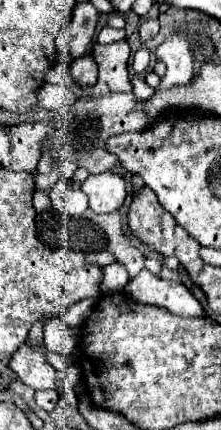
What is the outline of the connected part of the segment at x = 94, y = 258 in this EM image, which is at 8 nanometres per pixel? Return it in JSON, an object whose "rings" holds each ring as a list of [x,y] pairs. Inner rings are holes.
{"rings":[[[104,251],[104,253],[84,253],[84,257],[86,257],[88,263],[94,263],[94,265],[98,265],[98,267],[116,261],[116,259],[112,257],[112,253],[108,253],[108,251]]]}

